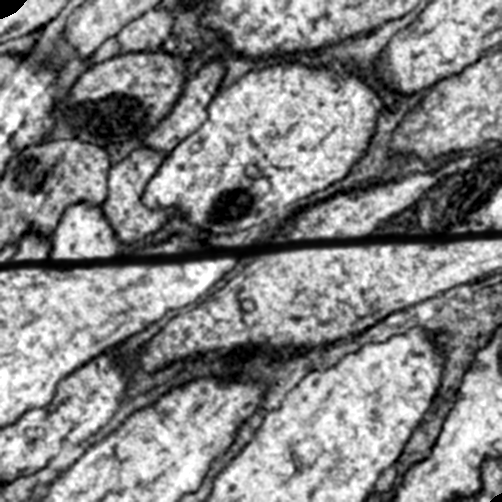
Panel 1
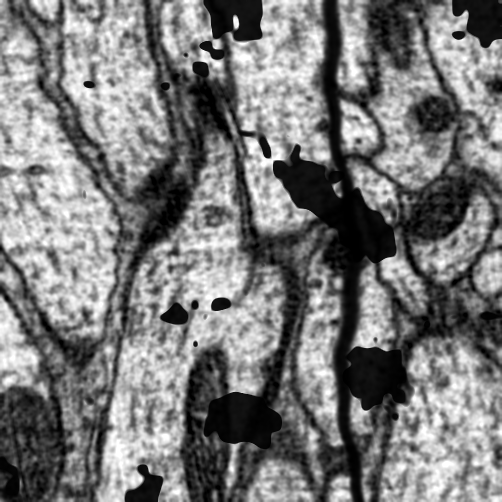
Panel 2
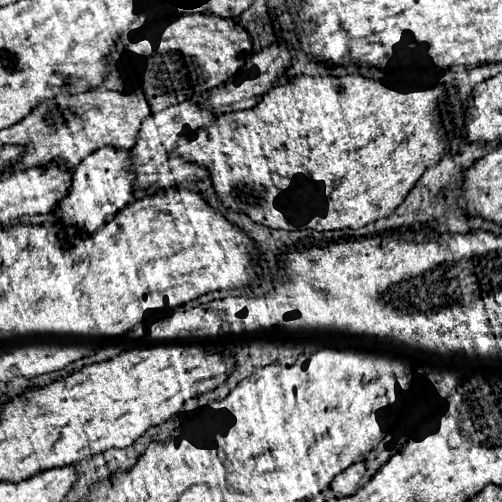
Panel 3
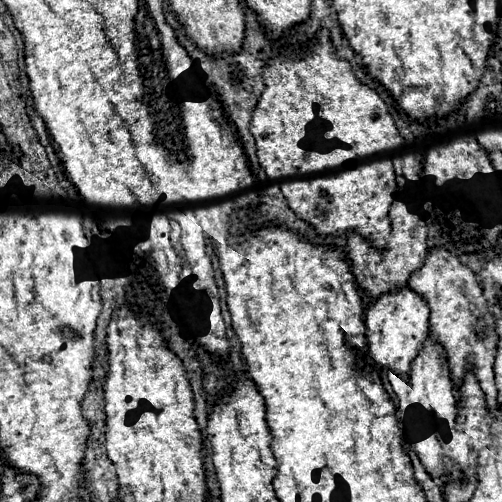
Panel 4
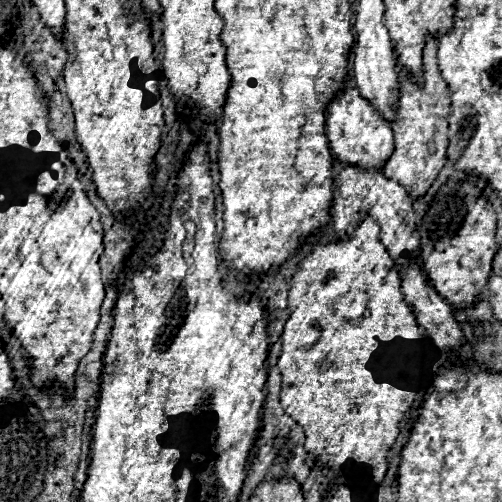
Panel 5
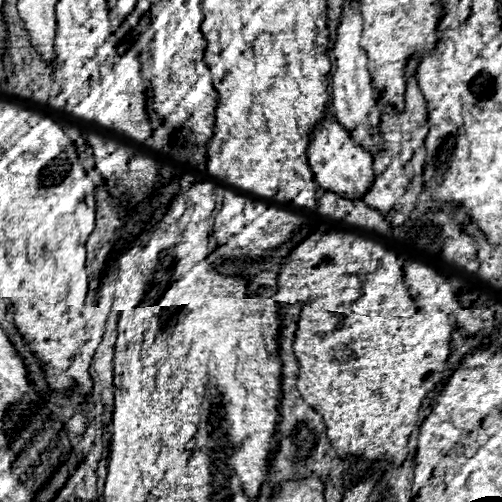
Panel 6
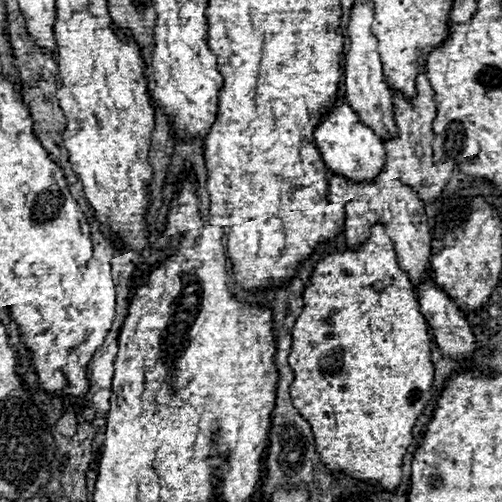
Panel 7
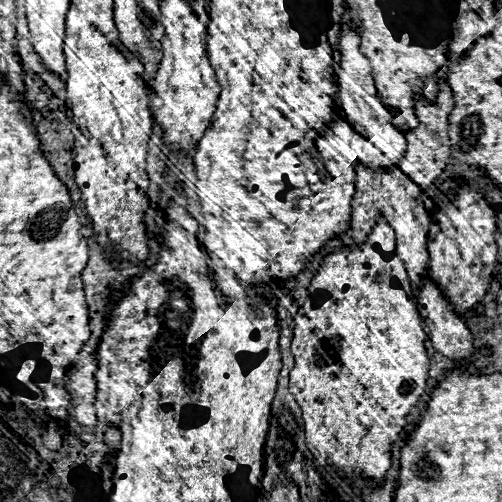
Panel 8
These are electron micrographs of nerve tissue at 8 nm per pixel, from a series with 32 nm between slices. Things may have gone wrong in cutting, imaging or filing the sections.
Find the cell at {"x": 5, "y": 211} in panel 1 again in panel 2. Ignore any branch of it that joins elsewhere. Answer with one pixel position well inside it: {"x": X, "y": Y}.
{"x": 420, "y": 119}

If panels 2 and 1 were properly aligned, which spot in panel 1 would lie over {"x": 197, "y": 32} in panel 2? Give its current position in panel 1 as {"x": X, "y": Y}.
{"x": 83, "y": 395}

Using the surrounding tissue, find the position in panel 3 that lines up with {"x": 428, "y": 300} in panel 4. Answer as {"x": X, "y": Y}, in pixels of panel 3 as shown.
{"x": 109, "y": 141}

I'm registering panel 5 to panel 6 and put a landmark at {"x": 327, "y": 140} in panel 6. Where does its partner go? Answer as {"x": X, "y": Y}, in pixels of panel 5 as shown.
{"x": 347, "y": 115}

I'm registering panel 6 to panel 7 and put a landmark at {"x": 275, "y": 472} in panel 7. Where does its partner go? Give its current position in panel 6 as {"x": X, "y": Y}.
{"x": 285, "y": 470}

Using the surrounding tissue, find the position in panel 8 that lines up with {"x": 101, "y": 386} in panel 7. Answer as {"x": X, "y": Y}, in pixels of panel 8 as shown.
{"x": 83, "y": 400}

